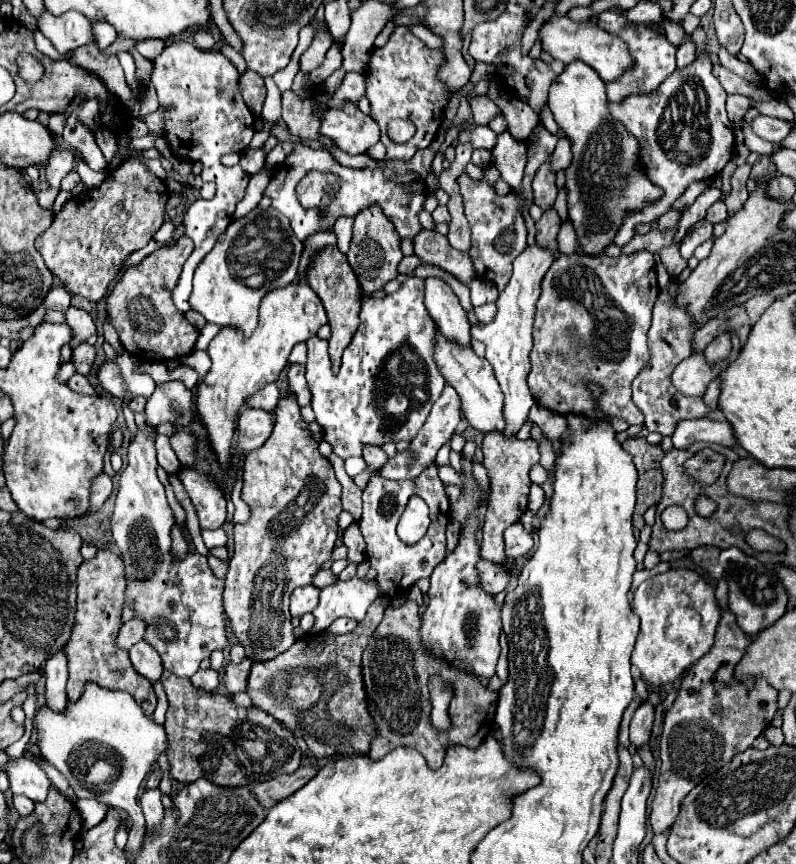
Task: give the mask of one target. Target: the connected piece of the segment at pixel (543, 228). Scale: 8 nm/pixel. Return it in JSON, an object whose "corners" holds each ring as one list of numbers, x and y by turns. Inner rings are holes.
{"corners":[[548,210,546,214,542,214,542,218,536,222,536,244,550,250,554,260,560,256,558,252,558,244,556,244,556,236,558,236,558,230,560,230,560,218,556,214,556,210]]}

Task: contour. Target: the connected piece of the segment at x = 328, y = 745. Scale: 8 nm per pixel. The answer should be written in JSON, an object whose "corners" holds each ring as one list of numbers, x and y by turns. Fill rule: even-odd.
{"corners":[[388,596,376,598,376,602,372,602,368,608,366,618,360,620,358,626,348,634,306,634,298,638,284,654,268,662,254,662,252,666,246,692,250,694,254,706,262,708,278,722,288,726,290,732,302,734,316,758,356,756,368,754,370,750,376,728,372,726,370,714,366,710,366,692,360,678,360,656,370,640,370,634,384,616,388,606,386,602]]}

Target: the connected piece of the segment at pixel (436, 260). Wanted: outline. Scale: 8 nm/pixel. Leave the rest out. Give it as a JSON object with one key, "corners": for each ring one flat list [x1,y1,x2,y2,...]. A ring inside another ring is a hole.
{"corners":[[422,230,414,238,414,254,426,264,432,264,450,272,464,284,468,284,474,278,470,256,452,248,448,244,448,238,438,234,436,230]]}

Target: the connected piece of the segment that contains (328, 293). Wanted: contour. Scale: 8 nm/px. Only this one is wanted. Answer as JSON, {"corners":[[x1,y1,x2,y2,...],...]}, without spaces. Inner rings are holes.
{"corners":[[328,246,328,250,320,250,320,258,316,258,316,262,312,262,312,266,308,266,308,284,320,296,320,300,326,308,326,314,328,314,328,324,332,328,330,360,332,360,332,372,336,372,340,368,342,352,350,344,350,340,360,324,358,314,360,314,360,306,362,306,362,300,360,300,362,292,360,292,356,274,352,272,352,268,346,262,346,256,340,254,340,250,336,246]]}

